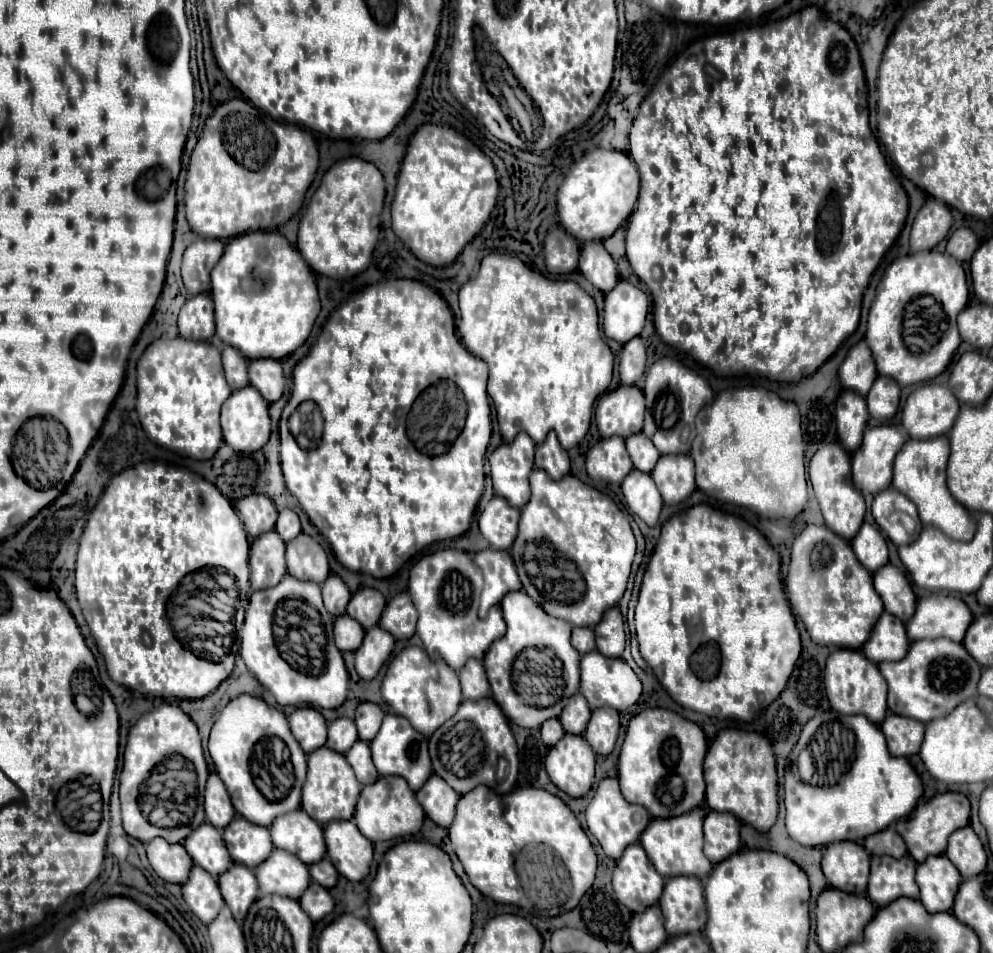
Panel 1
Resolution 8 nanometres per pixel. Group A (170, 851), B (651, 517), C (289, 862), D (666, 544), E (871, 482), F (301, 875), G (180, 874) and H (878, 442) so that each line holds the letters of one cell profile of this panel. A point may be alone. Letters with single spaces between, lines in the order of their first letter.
A G
B
C F
D
E H

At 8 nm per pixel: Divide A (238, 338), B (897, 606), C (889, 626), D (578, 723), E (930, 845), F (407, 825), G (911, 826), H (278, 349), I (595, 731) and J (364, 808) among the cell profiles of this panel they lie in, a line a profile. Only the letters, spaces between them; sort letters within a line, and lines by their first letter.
A H
B
C
D
E G
F J
I

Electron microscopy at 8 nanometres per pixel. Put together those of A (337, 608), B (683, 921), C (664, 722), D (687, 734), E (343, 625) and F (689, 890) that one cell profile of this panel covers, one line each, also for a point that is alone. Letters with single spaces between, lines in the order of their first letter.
A
B F
C D
E

